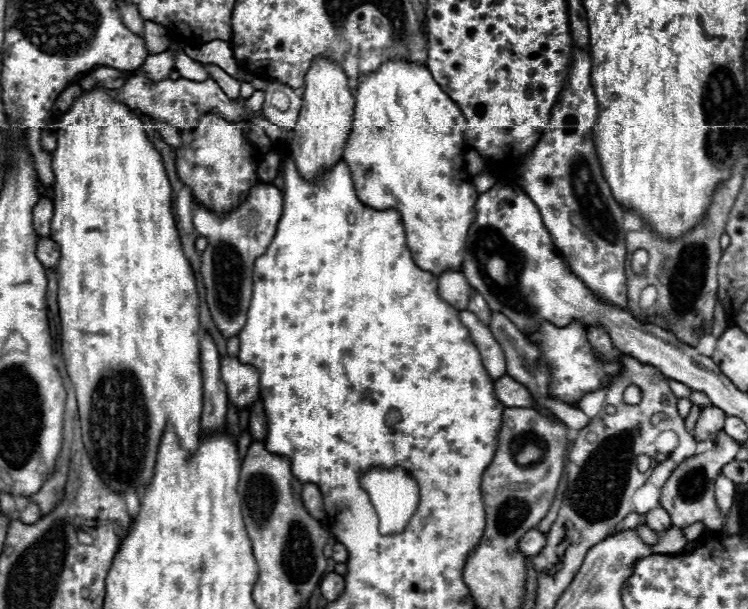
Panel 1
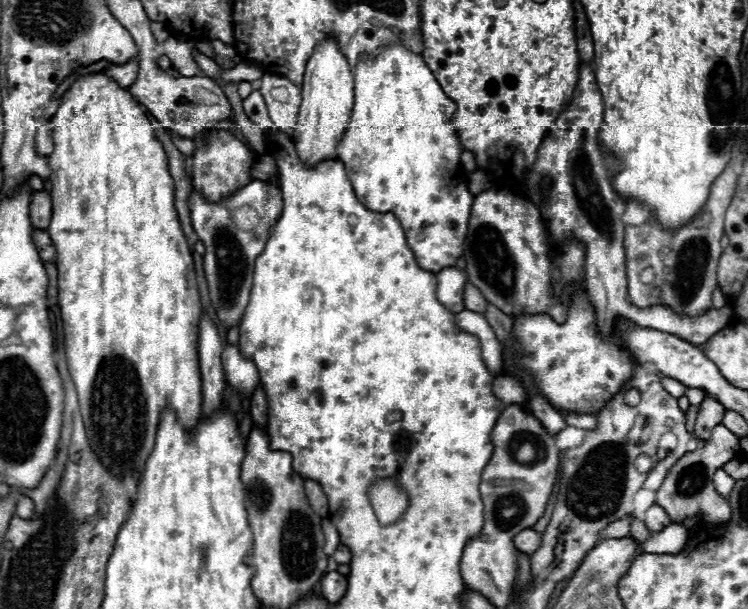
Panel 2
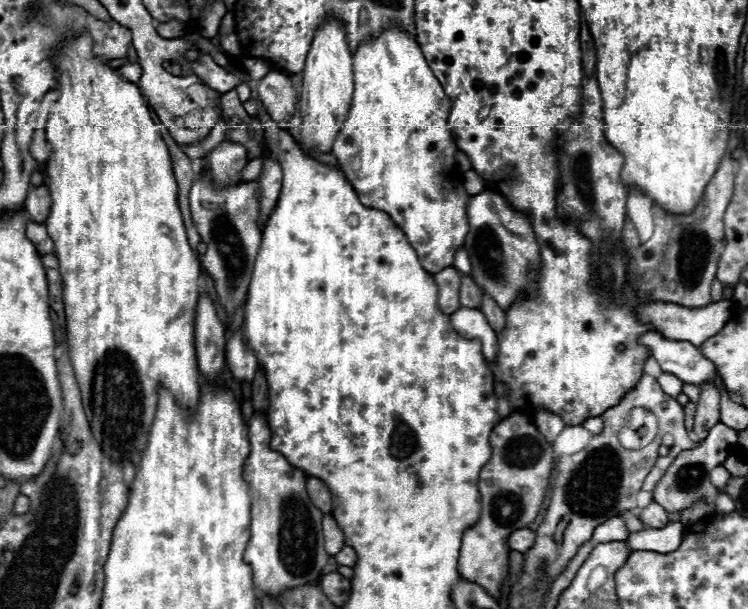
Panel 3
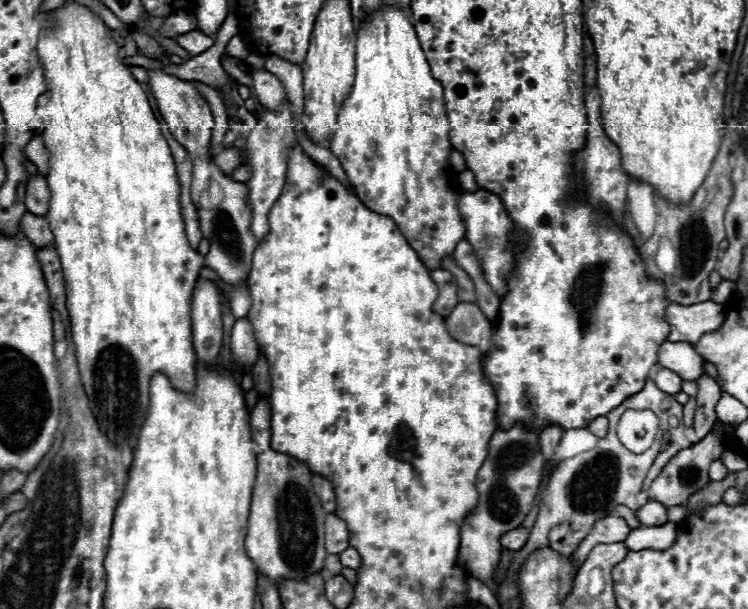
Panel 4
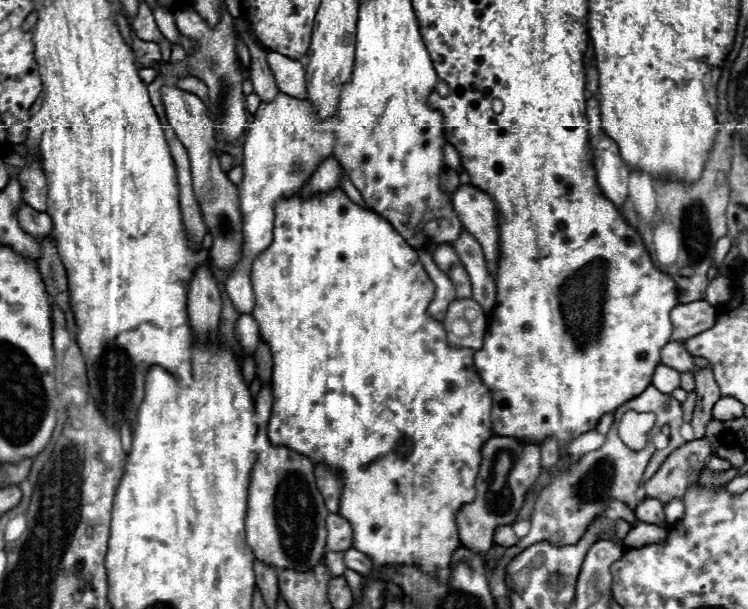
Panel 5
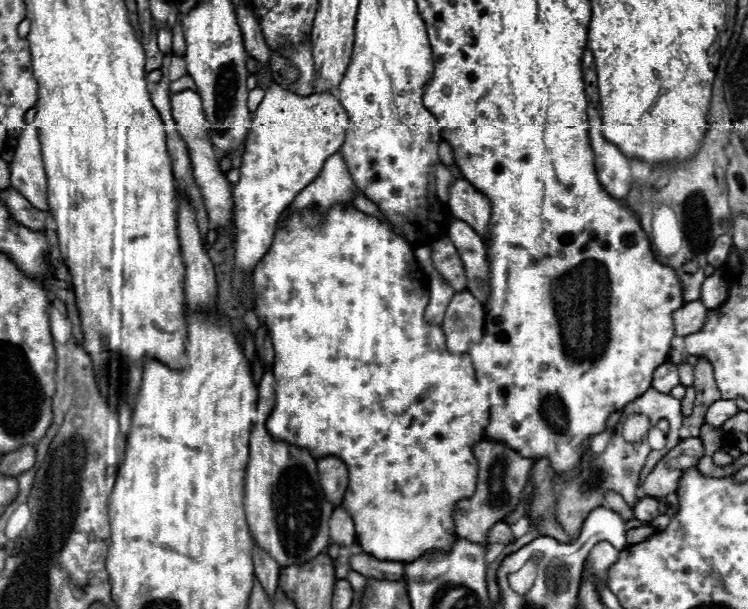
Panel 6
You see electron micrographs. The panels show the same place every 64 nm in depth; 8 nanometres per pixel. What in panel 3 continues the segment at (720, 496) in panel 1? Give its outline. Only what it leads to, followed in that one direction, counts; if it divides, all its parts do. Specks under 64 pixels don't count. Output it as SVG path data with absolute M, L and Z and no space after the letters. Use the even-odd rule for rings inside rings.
M716 466L716 470L712 470L712 474L710 474L710 480L716 488L724 488L730 482L730 474L724 466Z

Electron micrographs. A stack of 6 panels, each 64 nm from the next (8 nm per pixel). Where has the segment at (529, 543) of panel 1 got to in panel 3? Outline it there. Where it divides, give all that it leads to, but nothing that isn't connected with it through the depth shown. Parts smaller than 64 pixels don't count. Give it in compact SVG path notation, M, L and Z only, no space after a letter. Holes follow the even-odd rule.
M524 528L524 530L516 530L516 532L508 538L508 546L510 546L512 550L526 552L526 550L530 550L530 548L534 546L534 540L536 540L536 534L534 534L532 530Z

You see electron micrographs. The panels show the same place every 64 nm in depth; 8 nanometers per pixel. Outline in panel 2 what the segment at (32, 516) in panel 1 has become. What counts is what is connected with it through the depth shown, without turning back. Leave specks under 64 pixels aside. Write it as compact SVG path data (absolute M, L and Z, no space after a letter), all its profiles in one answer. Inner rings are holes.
M28 496L20 498L20 502L16 506L16 516L24 518L24 520L30 520L34 516L34 502Z

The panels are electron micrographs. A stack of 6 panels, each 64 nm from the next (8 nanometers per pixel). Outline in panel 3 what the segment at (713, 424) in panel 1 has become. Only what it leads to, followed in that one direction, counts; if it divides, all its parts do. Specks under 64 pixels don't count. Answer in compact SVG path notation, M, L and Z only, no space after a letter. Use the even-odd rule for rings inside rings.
M700 386L694 432L698 434L698 438L706 438L708 430L718 422L720 422L720 392L712 386Z

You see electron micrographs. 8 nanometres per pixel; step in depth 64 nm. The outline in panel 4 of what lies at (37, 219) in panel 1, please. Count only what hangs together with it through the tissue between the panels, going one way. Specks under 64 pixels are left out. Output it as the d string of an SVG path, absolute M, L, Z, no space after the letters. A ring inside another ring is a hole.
M32 176L26 188L26 210L34 216L46 216L50 202L50 190L42 176Z

